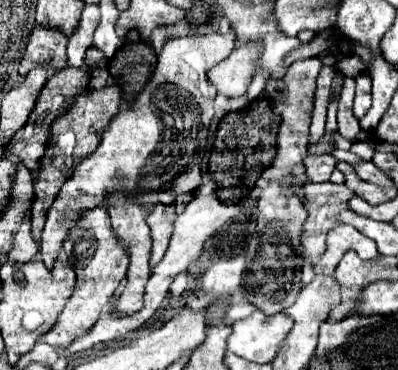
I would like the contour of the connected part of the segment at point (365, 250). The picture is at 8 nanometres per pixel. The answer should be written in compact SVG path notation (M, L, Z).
M336 224L336 228L332 228L326 236L326 252L314 264L314 272L316 274L332 274L346 250L358 252L358 256L362 260L372 260L372 258L380 256L374 240L360 234L354 226Z

